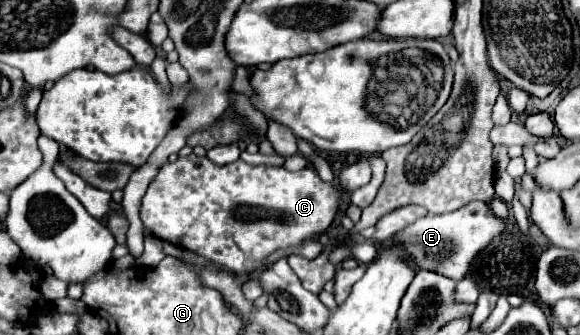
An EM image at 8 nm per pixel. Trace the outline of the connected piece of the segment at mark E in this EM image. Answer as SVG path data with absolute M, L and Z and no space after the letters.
M474 201L458 211L442 213L442 215L426 215L396 233L396 243L404 249L404 253L416 263L418 269L442 273L454 281L464 279L470 273L470 265L474 257L484 251L494 237L498 237L506 229L506 221L496 217L488 203Z

